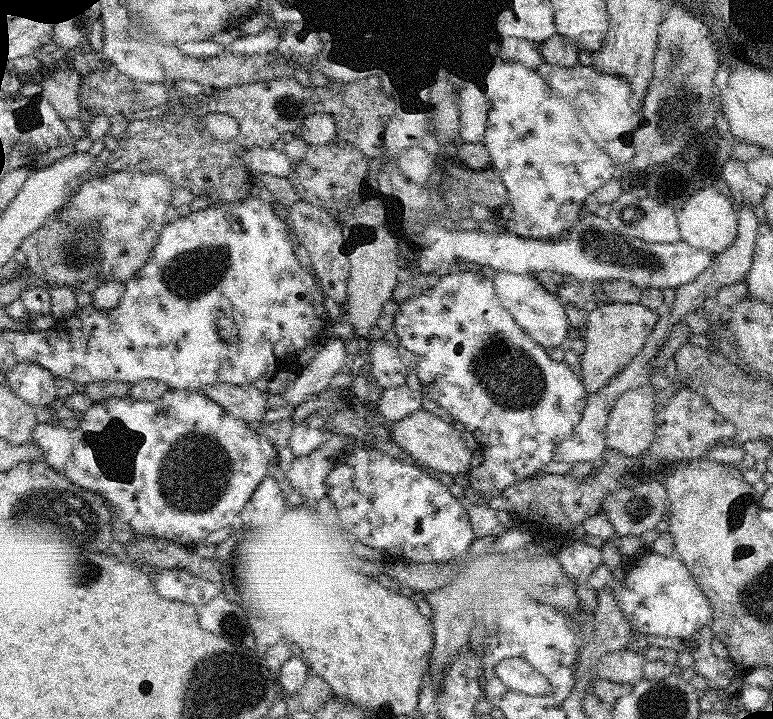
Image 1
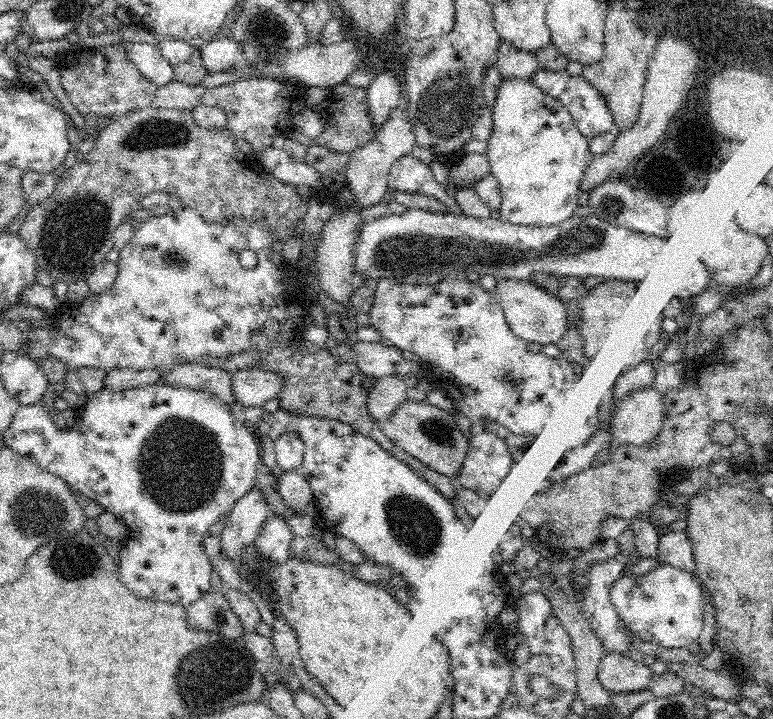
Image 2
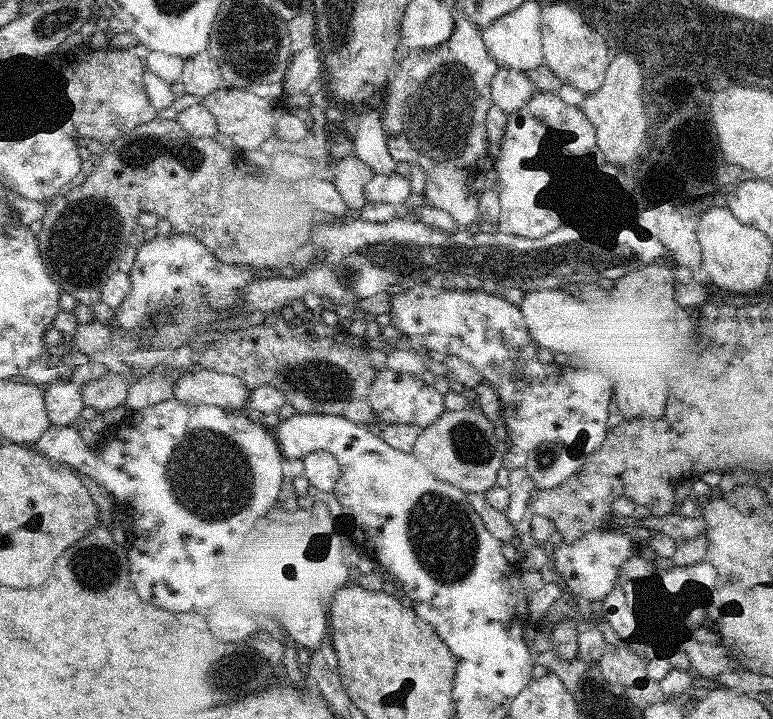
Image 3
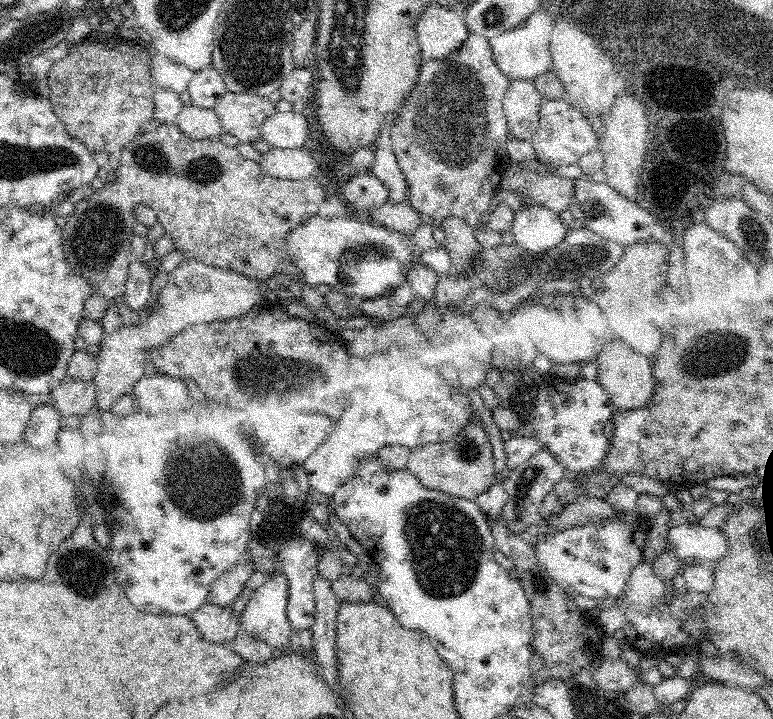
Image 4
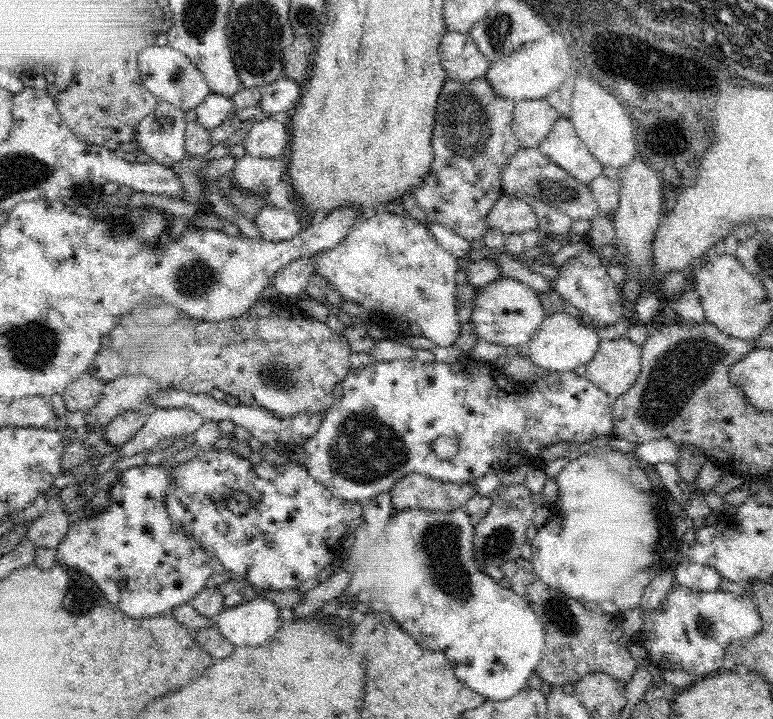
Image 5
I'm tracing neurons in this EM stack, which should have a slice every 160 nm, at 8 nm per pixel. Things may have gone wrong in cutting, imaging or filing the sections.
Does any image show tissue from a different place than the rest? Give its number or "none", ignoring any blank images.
none

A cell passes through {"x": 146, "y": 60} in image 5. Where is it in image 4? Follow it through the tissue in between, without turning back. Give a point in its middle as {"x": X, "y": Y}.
{"x": 167, "y": 74}

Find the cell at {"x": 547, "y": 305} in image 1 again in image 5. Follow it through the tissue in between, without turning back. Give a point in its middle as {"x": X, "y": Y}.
{"x": 562, "y": 343}

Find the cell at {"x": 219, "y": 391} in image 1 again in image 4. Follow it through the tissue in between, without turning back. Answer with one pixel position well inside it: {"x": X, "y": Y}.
{"x": 162, "y": 393}

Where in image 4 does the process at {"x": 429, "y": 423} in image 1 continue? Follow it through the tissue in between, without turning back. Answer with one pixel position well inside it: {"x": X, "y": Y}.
{"x": 463, "y": 467}

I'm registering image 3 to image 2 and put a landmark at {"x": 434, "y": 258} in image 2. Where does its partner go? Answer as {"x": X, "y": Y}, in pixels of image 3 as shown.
{"x": 427, "y": 267}

